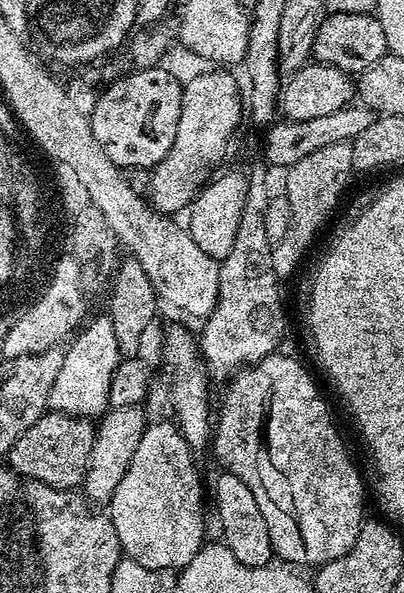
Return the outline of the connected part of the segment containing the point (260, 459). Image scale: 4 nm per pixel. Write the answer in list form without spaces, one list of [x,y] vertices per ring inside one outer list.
[[[273,354],[262,358],[254,365],[251,365],[232,377],[227,385],[226,391],[222,396],[222,403],[219,405],[218,412],[226,412],[226,405],[230,402],[236,402],[236,388],[232,384],[246,384],[246,382],[270,382],[272,386],[272,398],[264,400],[264,412],[260,412],[260,416],[254,420],[254,430],[276,430],[276,434],[272,436],[272,446],[256,446],[256,448],[214,448],[214,456],[224,463],[223,467],[229,472],[238,474],[238,478],[242,478],[242,482],[246,482],[246,486],[250,486],[250,490],[254,490],[254,499],[258,501],[258,510],[262,510],[262,518],[266,518],[266,530],[270,530],[270,542],[272,543],[272,551],[277,557],[280,556],[281,561],[287,562],[292,566],[300,566],[296,564],[312,564],[311,566],[319,566],[325,564],[328,560],[334,558],[342,558],[342,554],[346,554],[354,546],[354,542],[360,533],[360,525],[366,519],[364,513],[364,480],[360,477],[360,472],[356,469],[356,464],[352,461],[352,456],[348,453],[348,448],[344,445],[344,440],[340,437],[340,432],[336,429],[336,424],[332,421],[332,412],[328,409],[328,404],[324,401],[324,396],[320,393],[318,385],[312,381],[312,376],[295,360],[292,356],[280,356],[281,354]]]

